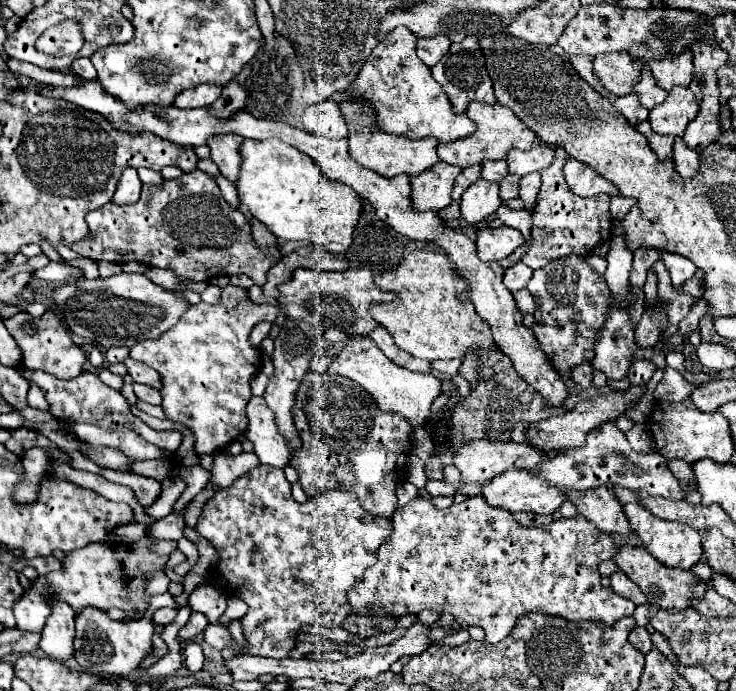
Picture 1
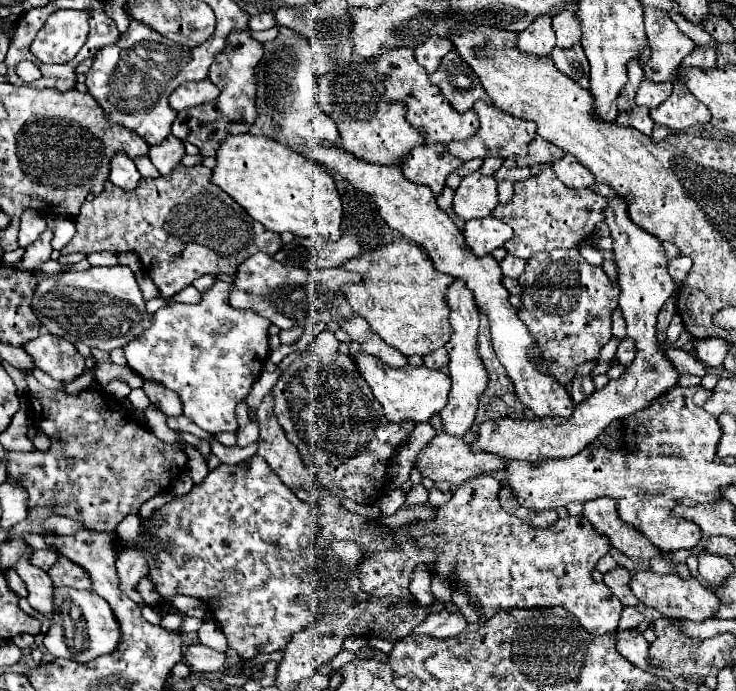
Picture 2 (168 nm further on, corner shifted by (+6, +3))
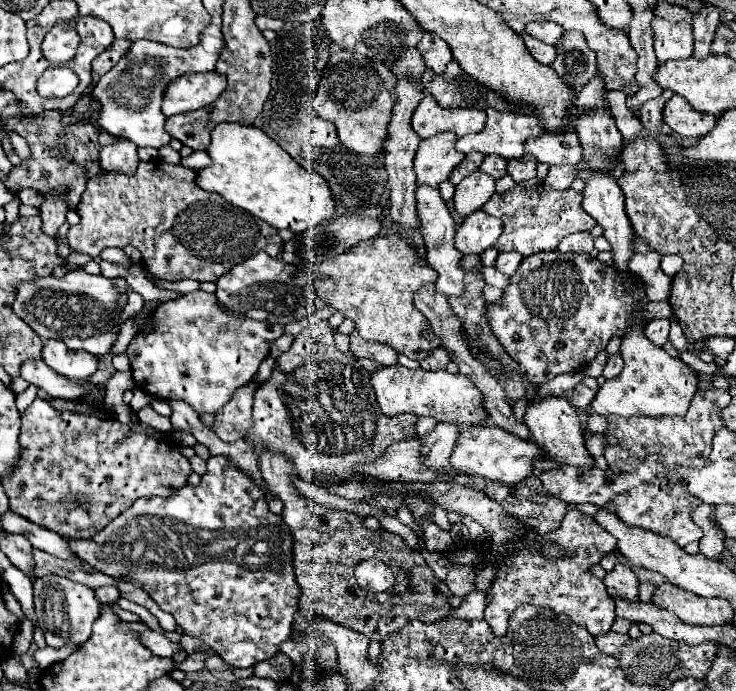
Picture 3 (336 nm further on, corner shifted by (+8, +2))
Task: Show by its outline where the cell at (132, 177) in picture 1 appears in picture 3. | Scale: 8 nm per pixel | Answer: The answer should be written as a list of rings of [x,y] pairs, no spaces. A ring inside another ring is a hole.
[[[118,138],[118,142],[104,146],[100,150],[100,164],[104,172],[124,172],[134,174],[136,166],[140,162],[138,158],[138,146],[134,142],[128,142],[126,138]]]

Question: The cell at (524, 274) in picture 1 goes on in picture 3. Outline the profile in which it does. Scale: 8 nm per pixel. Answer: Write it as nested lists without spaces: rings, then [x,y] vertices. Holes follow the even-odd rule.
[[[500,252],[494,266],[496,266],[502,274],[512,276],[512,274],[516,272],[516,268],[520,266],[520,262],[522,262],[522,256],[520,256],[520,254],[516,254],[516,252]]]

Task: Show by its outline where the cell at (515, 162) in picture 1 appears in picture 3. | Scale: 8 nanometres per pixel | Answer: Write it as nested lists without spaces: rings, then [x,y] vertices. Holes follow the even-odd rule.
[[[576,132],[566,134],[542,134],[528,138],[526,152],[534,154],[544,164],[578,164],[582,160],[582,146]]]

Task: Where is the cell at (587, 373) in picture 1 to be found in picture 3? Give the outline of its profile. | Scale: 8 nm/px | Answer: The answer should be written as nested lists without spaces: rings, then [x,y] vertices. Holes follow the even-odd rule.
[[[578,384],[578,386],[574,388],[574,394],[572,394],[572,398],[570,398],[570,404],[572,404],[574,408],[578,408],[578,410],[588,410],[588,406],[590,406],[592,400],[594,400],[594,396],[596,396],[594,390],[586,388],[584,384]]]

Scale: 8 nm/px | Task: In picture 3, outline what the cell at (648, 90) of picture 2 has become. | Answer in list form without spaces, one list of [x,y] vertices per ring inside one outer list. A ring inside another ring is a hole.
[[[664,90],[658,98],[648,100],[642,108],[640,108],[640,122],[646,130],[654,132],[654,134],[670,134],[672,130],[666,126],[666,122],[662,120],[662,110],[664,104],[672,98],[672,90]]]

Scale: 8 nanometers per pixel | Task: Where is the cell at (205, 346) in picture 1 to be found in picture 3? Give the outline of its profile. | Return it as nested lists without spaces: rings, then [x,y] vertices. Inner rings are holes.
[[[196,290],[160,304],[154,314],[154,330],[130,342],[132,378],[154,398],[184,400],[198,414],[216,414],[240,386],[254,380],[272,342],[282,334],[284,326],[234,318],[218,308],[214,294]]]

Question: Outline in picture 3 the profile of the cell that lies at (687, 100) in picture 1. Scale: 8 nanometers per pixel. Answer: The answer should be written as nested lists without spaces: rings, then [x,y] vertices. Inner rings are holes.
[[[674,94],[664,108],[664,122],[680,136],[698,138],[708,134],[716,126],[716,118],[712,114],[702,114],[694,110],[686,98]]]

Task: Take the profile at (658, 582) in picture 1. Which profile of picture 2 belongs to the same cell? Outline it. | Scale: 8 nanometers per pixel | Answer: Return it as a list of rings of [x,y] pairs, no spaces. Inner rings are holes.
[[[640,571],[640,573],[632,573],[630,579],[630,589],[632,593],[638,597],[640,603],[644,603],[646,607],[654,607],[658,609],[664,617],[672,617],[672,619],[688,619],[688,621],[704,621],[710,619],[712,613],[718,609],[720,599],[706,589],[696,577],[688,577],[682,579],[676,573],[668,573],[668,575],[656,575],[654,571]]]

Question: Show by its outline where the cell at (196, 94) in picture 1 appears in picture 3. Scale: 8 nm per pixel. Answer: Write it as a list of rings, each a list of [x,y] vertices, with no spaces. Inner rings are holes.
[[[218,72],[186,74],[168,84],[164,90],[162,112],[166,116],[200,110],[212,104],[226,88],[226,78]]]

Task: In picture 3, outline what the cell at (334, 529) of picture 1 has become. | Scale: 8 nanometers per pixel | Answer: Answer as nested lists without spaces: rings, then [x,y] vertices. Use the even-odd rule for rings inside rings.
[[[214,456],[208,458],[208,470],[202,476],[202,482],[198,486],[182,486],[176,494],[170,494],[168,498],[138,498],[138,502],[134,502],[128,510],[124,510],[124,514],[120,514],[120,518],[114,518],[104,530],[100,530],[100,534],[96,534],[94,538],[82,540],[82,538],[70,538],[68,544],[72,546],[72,552],[86,564],[90,564],[94,570],[100,570],[112,578],[118,580],[128,580],[134,586],[146,590],[150,594],[150,598],[160,606],[160,610],[168,612],[174,616],[176,626],[180,626],[184,630],[184,634],[194,636],[198,640],[202,640],[210,652],[222,656],[224,662],[228,662],[234,668],[248,668],[254,666],[262,660],[272,658],[278,652],[278,646],[290,638],[290,630],[292,630],[292,620],[294,614],[298,612],[298,604],[300,604],[300,584],[294,578],[294,570],[292,570],[292,536],[288,526],[282,522],[282,516],[276,516],[268,510],[268,504],[262,496],[262,490],[240,470],[236,470],[234,466],[228,464],[226,458],[222,456]]]

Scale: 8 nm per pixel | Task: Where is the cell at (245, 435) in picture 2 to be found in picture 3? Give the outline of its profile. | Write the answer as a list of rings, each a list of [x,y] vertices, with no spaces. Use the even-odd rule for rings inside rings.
[[[256,384],[242,386],[232,402],[214,416],[212,432],[224,442],[236,442],[246,436],[246,430],[252,428],[252,402],[254,402]]]

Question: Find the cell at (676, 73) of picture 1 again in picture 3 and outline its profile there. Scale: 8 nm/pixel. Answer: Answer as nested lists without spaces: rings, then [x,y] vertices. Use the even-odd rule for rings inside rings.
[[[664,18],[652,20],[654,30],[654,50],[660,62],[682,60],[694,52],[692,26],[688,22],[668,22]]]

